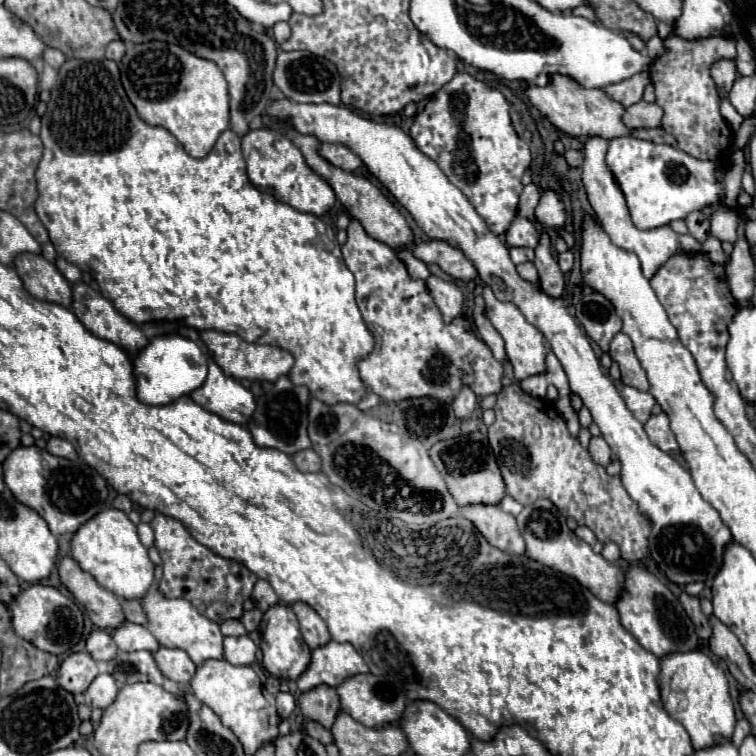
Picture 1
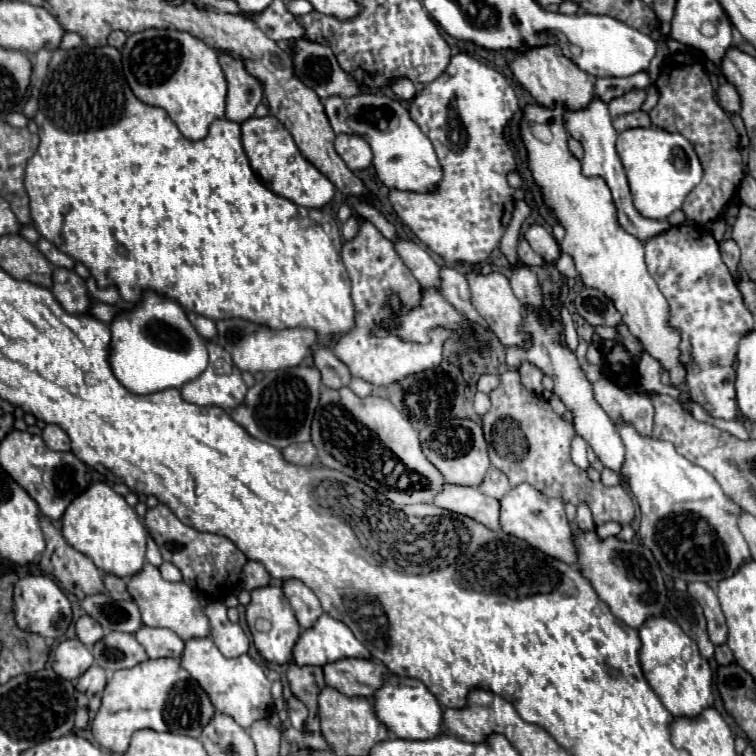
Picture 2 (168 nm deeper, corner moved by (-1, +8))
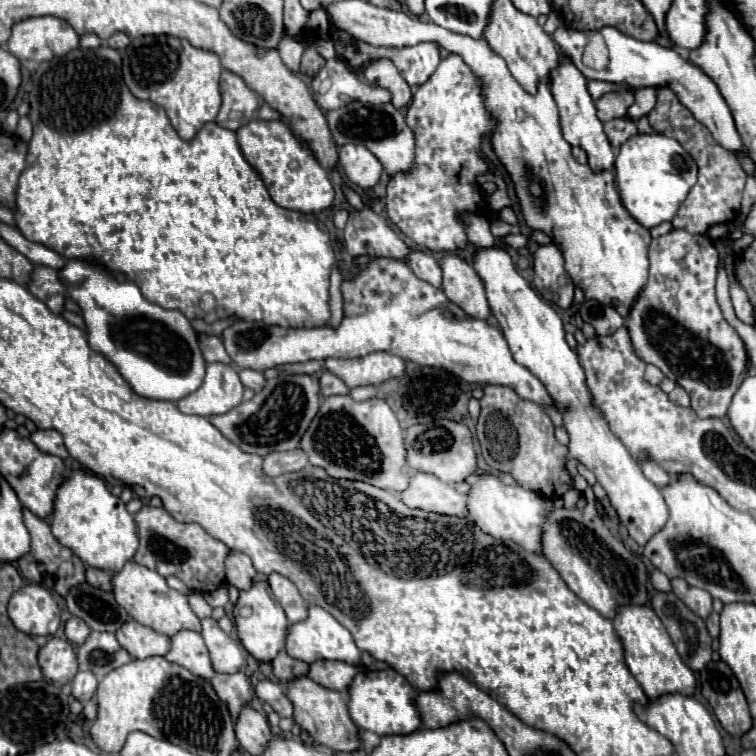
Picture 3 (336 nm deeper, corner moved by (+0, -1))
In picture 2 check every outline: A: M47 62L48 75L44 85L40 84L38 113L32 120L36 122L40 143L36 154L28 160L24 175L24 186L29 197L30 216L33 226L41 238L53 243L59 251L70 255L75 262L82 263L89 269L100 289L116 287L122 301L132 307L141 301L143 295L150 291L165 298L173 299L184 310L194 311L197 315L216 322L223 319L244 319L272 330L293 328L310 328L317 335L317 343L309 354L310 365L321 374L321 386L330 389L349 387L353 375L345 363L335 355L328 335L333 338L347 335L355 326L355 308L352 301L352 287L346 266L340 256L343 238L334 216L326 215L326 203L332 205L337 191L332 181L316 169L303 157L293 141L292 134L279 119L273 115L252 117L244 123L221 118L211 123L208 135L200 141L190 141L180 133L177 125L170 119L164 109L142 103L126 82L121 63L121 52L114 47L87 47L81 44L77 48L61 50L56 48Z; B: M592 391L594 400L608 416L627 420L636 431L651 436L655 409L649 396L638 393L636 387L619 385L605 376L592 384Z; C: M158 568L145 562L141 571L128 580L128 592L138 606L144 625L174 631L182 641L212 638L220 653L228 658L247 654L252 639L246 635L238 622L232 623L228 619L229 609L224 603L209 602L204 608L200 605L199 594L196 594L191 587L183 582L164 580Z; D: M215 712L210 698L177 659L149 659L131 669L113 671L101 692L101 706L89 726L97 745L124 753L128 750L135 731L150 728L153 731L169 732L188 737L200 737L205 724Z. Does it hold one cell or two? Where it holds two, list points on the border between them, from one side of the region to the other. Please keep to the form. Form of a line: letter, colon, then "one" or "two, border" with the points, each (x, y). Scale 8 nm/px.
A: two, border (241, 124), (242, 149), (251, 171), (279, 196), (284, 196), (303, 207), (325, 209)
B: one
C: two, border (205, 608), (204, 612), (211, 627), (211, 637)
D: one

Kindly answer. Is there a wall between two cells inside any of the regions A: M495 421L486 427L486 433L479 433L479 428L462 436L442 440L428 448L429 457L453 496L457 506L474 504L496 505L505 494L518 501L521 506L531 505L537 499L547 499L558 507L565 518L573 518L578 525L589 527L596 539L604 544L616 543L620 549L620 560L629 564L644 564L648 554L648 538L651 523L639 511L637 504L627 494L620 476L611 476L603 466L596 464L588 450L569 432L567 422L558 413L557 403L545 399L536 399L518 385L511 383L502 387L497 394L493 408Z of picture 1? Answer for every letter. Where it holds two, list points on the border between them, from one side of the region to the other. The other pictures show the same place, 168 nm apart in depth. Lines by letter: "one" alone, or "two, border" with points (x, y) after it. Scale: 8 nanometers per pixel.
A: two, border (486, 432), (488, 444), (507, 493)

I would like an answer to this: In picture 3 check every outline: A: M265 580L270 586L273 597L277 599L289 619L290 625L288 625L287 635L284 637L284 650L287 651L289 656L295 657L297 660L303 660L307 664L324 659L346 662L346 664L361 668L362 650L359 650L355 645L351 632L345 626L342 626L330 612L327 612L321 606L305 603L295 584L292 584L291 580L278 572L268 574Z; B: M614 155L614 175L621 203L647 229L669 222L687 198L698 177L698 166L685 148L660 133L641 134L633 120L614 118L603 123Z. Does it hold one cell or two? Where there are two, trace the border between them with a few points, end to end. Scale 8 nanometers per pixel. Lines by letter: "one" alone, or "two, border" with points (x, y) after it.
A: two, border (308, 605), (307, 614), (302, 619), (290, 623)
B: two, border (638, 133), (632, 135), (619, 147), (617, 155)

